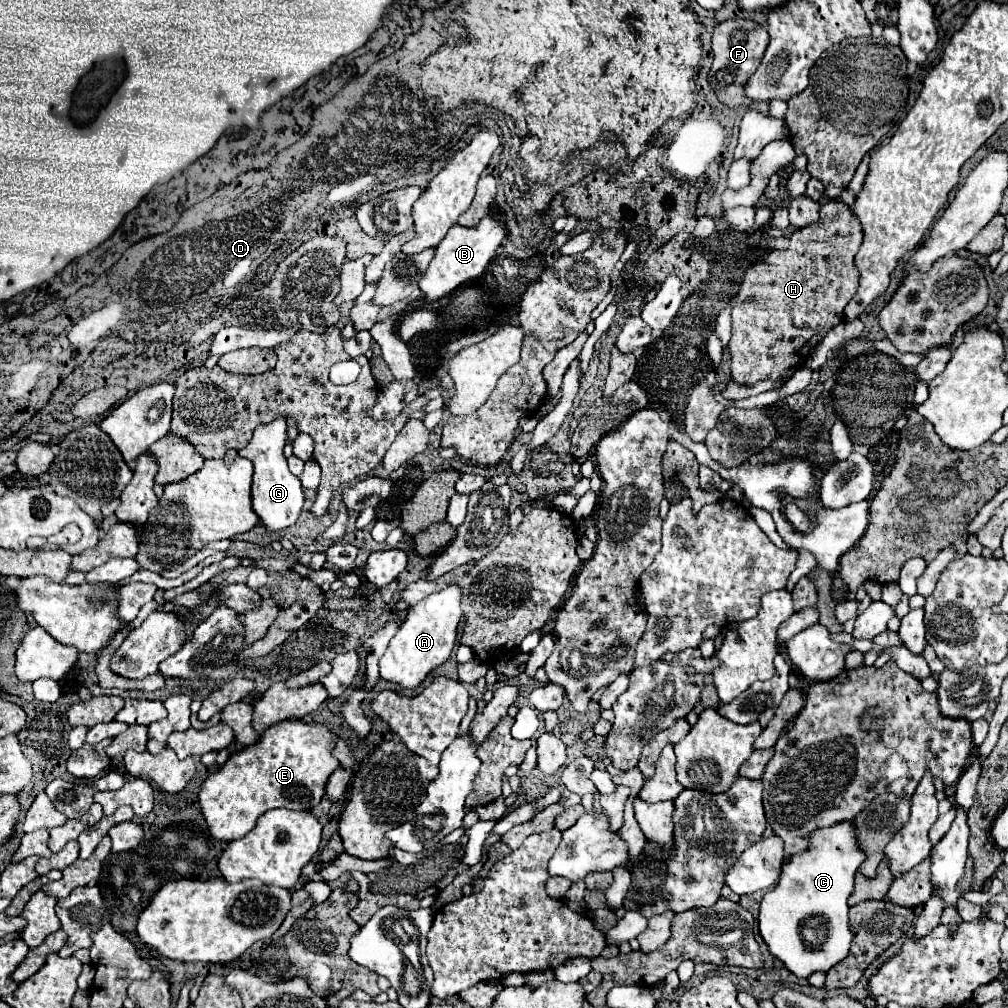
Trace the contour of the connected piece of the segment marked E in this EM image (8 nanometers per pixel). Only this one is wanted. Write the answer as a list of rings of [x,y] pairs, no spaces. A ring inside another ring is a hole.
[[[285,720],[269,726],[259,742],[231,754],[229,760],[203,782],[199,792],[201,812],[211,836],[233,842],[243,838],[255,826],[257,816],[271,808],[315,808],[325,796],[329,776],[339,768],[339,760],[331,754],[333,746],[334,735],[326,725]]]

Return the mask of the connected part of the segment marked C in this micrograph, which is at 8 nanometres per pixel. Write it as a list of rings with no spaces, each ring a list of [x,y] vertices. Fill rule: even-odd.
[[[853,822],[817,828],[807,836],[807,842],[809,844],[803,852],[793,854],[781,864],[779,882],[763,896],[759,912],[759,934],[769,946],[769,952],[799,978],[807,978],[817,970],[827,972],[849,954],[853,932],[849,924],[847,898],[853,892],[855,872],[865,860]],[[811,916],[823,916],[827,920],[829,932],[819,948],[809,946],[801,938],[801,926]]]

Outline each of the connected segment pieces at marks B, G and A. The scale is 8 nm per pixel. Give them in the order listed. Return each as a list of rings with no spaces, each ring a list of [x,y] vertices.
[[[487,214],[473,228],[465,228],[465,226],[455,224],[449,230],[449,234],[443,238],[443,242],[437,246],[437,254],[431,260],[427,272],[423,274],[423,278],[419,282],[419,288],[425,294],[425,300],[429,300],[429,302],[439,300],[439,298],[447,296],[449,292],[453,292],[463,282],[483,274],[505,238],[507,238],[507,226],[501,220],[497,220],[493,214]]]
[[[279,416],[269,424],[257,426],[253,430],[251,442],[243,450],[239,450],[239,456],[249,458],[253,462],[253,466],[255,466],[253,490],[251,490],[253,510],[257,512],[261,524],[267,530],[281,530],[281,528],[291,526],[297,520],[297,516],[299,516],[299,512],[303,508],[301,482],[299,482],[297,476],[293,476],[289,472],[287,458],[283,454],[283,448],[285,448],[287,442],[289,442],[289,438],[287,438],[287,420]]]
[[[453,584],[453,586],[443,588],[437,594],[427,596],[423,602],[409,608],[405,622],[399,626],[399,630],[391,638],[383,658],[379,660],[383,680],[399,684],[401,688],[413,690],[425,680],[425,676],[433,668],[441,666],[451,656],[455,638],[457,638],[457,626],[463,616],[463,610],[461,610],[463,596],[461,594],[463,594],[461,586]]]

